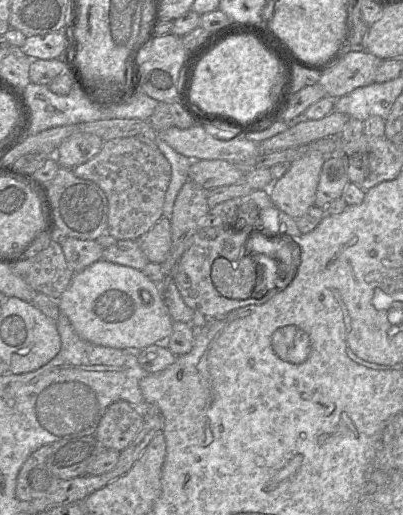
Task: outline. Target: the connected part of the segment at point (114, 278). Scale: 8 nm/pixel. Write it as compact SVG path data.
M98 260L74 276L57 300L60 312L69 319L75 333L94 345L117 349L144 349L164 343L172 333L173 320L165 305L160 285L150 280L141 270L106 260Z

